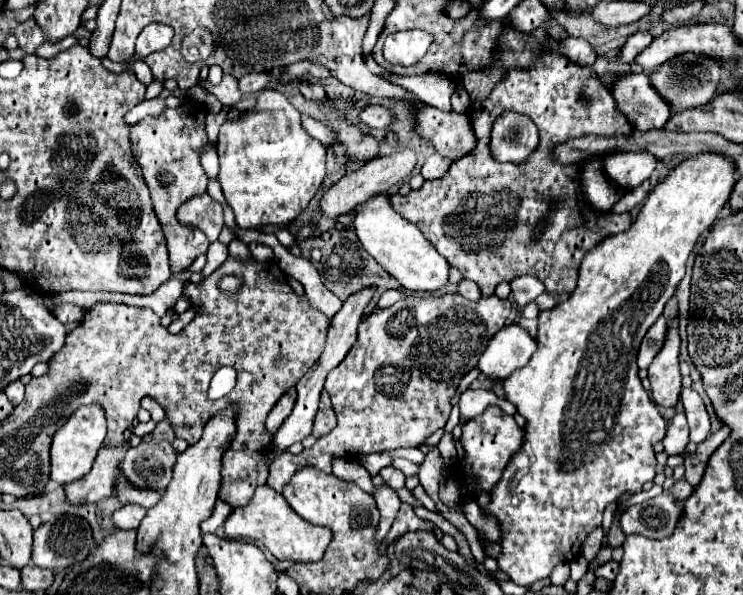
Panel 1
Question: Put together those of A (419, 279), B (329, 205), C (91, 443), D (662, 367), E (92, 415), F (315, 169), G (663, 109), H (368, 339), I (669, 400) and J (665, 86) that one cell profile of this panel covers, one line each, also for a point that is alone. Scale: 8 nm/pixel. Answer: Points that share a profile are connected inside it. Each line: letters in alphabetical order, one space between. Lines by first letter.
A
B
C E
D I
F
G
H
J

